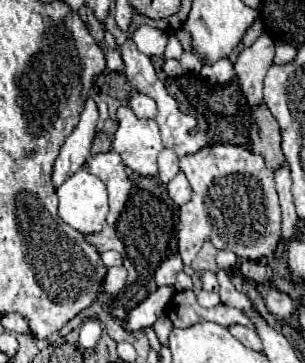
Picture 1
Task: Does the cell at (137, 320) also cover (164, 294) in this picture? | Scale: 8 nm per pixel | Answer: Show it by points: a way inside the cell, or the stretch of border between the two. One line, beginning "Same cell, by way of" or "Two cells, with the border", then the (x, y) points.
Same cell, by way of (149, 311)

